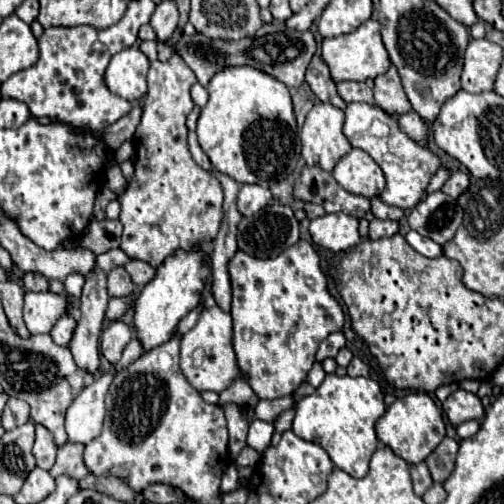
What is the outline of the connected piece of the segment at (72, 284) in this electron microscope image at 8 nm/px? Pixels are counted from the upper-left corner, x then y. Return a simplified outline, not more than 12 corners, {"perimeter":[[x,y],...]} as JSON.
{"perimeter":[[69,273],[65,289],[79,299],[83,283],[81,273]]}

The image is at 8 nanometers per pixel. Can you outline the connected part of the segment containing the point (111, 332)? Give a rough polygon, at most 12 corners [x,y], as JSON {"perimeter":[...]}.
{"perimeter":[[123,321],[105,325],[101,353],[115,365],[133,337]]}

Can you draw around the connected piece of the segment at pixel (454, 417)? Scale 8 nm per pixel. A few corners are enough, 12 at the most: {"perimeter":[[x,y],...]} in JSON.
{"perimeter":[[457,389],[443,403],[453,427],[483,419],[481,399]]}

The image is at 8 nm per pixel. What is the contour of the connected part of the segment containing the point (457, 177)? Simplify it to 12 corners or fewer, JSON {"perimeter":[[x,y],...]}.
{"perimeter":[[457,171],[443,191],[457,199],[469,187],[469,175]]}

